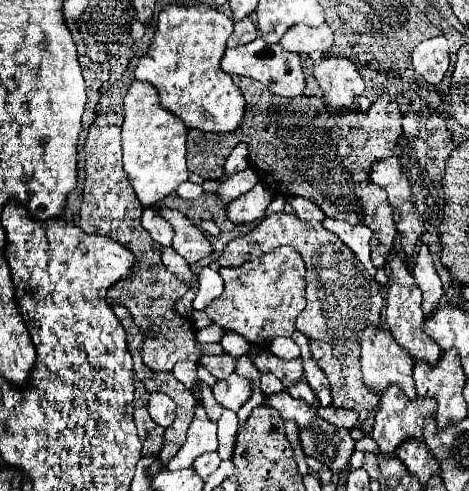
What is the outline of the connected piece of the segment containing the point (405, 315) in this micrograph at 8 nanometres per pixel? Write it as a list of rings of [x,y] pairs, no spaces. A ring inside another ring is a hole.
[[[394,248],[390,250],[390,256],[388,256],[388,264],[390,264],[390,284],[386,288],[386,324],[392,332],[392,336],[396,338],[396,342],[408,350],[408,354],[414,358],[414,360],[426,360],[430,364],[438,362],[438,356],[440,356],[440,346],[430,338],[426,336],[426,332],[422,330],[424,326],[424,312],[420,308],[422,304],[422,294],[420,294],[420,288],[418,284],[414,282],[414,276],[410,272],[410,268],[406,266],[406,260],[402,254],[398,254]]]

